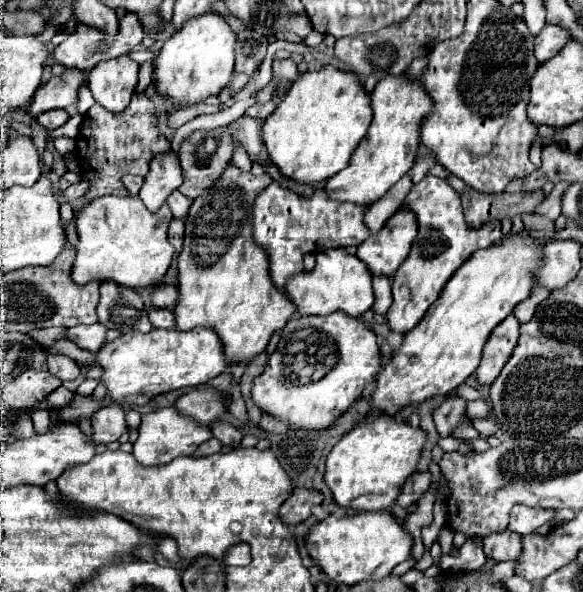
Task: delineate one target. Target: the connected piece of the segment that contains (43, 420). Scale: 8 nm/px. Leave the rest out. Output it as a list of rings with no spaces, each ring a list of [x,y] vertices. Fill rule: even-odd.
[[[38,408],[30,418],[32,418],[34,430],[36,430],[38,434],[44,434],[44,432],[50,430],[50,412],[48,412],[48,410],[40,410],[40,408]]]

